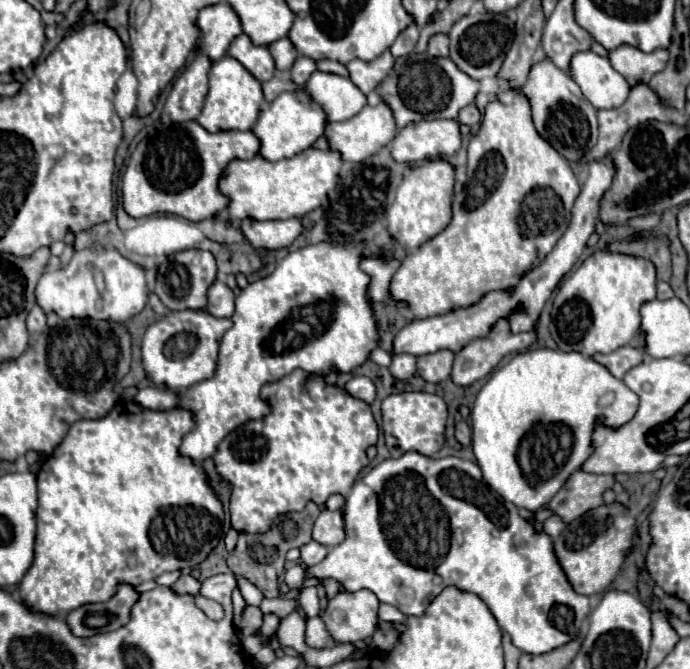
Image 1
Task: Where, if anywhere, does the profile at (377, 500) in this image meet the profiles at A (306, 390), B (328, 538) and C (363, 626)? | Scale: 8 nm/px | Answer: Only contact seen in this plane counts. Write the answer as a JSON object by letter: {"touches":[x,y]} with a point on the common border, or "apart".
{"A":{"touches":[352,485]},"B":{"touches":[343,529]},"C":{"touches":[363,588]}}

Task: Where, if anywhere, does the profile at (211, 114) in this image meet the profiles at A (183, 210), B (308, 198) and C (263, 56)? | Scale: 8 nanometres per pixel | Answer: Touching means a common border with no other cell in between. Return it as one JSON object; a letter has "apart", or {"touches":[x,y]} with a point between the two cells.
{"A":{"touches":[221,130]},"B":"apart","C":{"touches":[245,67]}}

